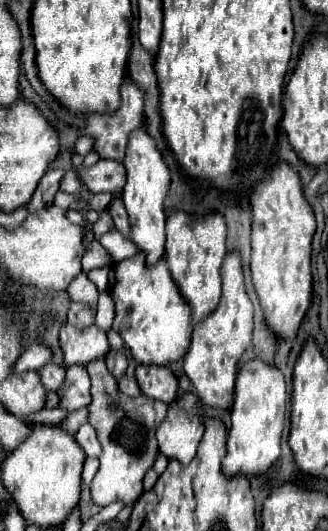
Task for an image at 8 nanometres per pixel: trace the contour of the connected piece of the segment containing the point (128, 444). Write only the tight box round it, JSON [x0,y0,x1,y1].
[86,356,168,506]

